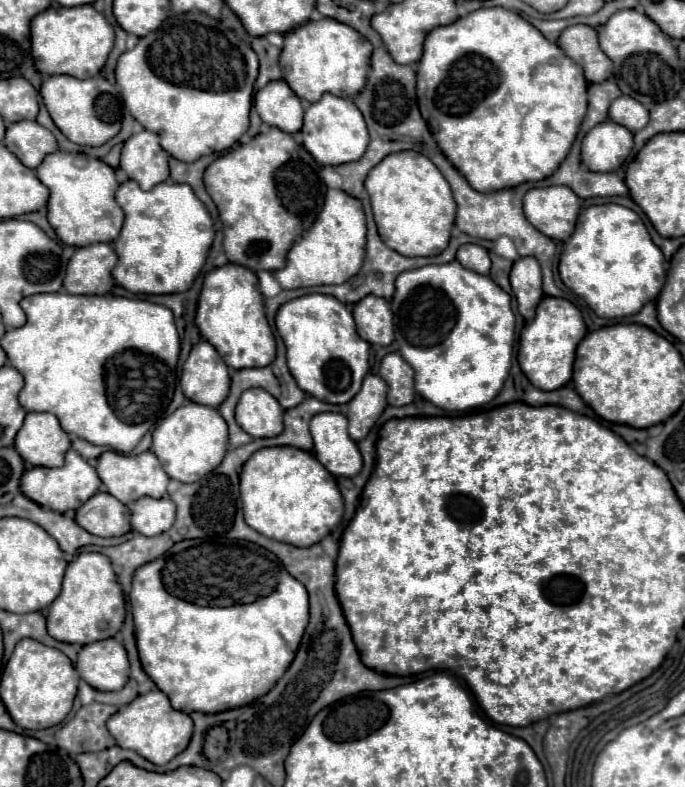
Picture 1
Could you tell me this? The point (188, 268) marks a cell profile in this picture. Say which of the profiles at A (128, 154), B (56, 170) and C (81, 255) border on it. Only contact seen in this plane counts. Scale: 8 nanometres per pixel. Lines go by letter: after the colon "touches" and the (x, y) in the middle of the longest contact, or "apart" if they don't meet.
A: touches (145, 189)
B: touches (120, 209)
C: touches (115, 263)

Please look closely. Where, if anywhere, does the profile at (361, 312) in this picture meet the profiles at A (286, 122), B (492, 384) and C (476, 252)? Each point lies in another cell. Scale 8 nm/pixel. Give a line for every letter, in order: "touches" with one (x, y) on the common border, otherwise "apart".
A: apart
B: touches (393, 321)
C: apart

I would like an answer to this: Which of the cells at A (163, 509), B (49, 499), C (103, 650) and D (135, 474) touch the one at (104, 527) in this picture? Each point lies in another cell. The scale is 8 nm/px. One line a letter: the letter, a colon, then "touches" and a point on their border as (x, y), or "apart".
A: touches (129, 517)
B: touches (86, 500)
C: apart
D: touches (116, 498)

